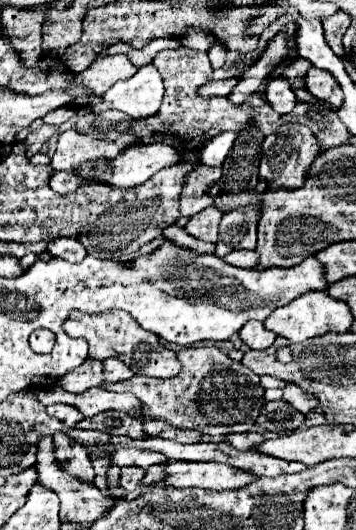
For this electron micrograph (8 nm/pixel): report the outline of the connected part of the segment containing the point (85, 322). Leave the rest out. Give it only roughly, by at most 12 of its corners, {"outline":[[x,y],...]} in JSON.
{"outline":[[82,314],[68,336],[88,340],[88,358],[122,360],[134,374],[172,378],[180,362],[130,314]]}

